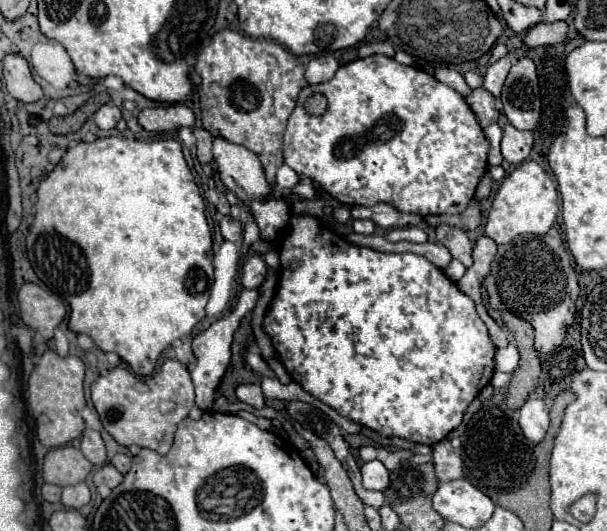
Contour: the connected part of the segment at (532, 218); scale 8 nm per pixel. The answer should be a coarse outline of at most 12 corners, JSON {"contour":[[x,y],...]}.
{"contour":[[517,165],[485,225],[495,243],[545,235],[559,195],[541,165]]}

